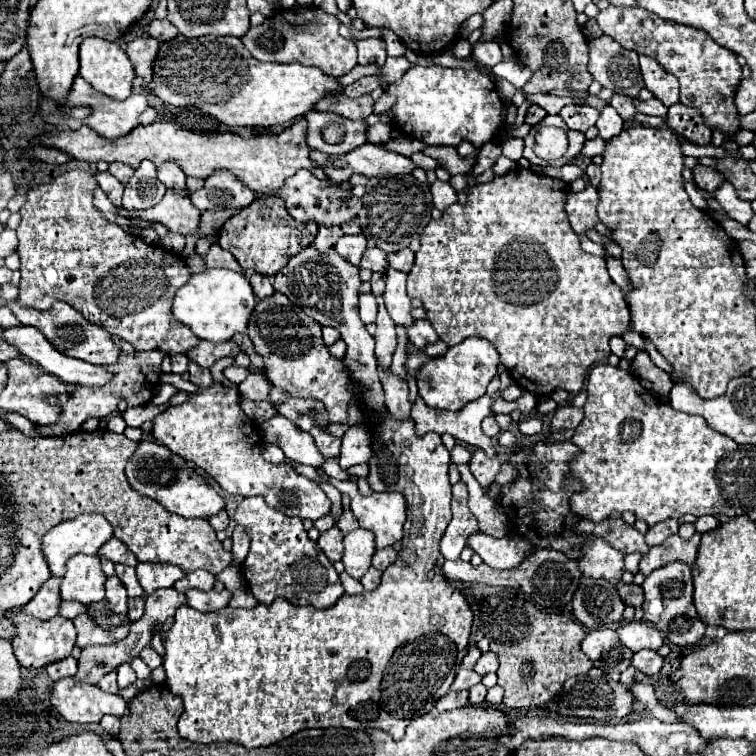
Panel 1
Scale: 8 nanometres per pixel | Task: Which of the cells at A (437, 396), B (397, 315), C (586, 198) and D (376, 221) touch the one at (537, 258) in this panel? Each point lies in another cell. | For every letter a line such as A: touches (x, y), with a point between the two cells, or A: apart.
A: touches (485, 339)
B: touches (406, 287)
C: touches (567, 216)
D: touches (423, 228)

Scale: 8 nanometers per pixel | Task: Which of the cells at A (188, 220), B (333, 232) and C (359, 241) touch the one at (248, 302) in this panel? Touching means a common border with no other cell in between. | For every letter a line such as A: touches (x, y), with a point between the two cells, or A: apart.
A: apart
B: apart
C: apart

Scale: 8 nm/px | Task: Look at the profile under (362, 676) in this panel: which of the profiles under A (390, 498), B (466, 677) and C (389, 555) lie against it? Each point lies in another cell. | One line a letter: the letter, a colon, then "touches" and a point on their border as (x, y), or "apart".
A: touches (406, 506)
B: touches (454, 677)
C: touches (392, 563)

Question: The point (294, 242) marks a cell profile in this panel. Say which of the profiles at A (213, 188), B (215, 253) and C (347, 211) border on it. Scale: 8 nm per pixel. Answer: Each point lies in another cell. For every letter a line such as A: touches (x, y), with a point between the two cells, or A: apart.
A: touches (249, 204)
B: touches (233, 257)
C: touches (291, 214)

